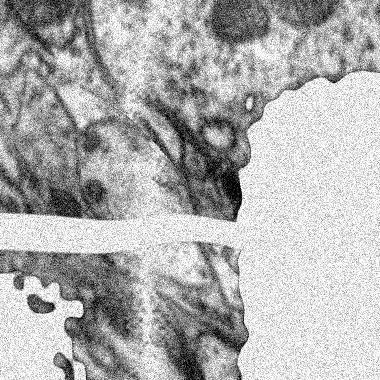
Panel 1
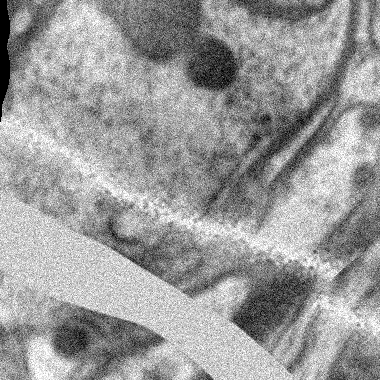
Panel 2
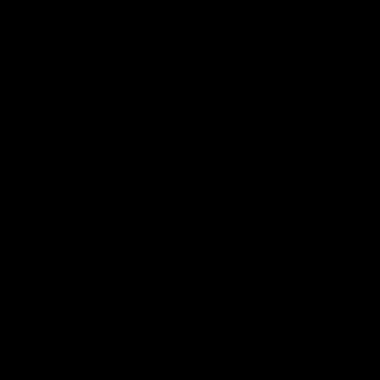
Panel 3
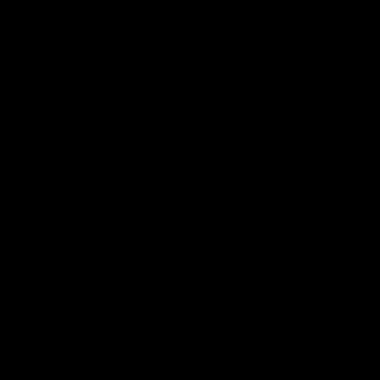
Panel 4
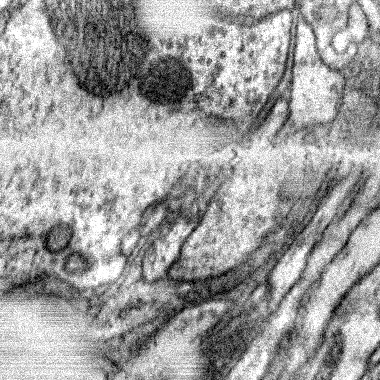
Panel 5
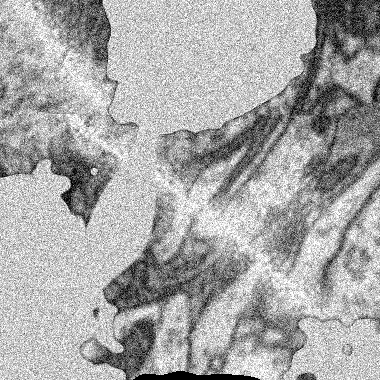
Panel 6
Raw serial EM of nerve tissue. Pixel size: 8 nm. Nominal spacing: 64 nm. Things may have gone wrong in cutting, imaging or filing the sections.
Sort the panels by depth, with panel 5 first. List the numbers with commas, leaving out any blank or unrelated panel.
5, 2, 1, 6

